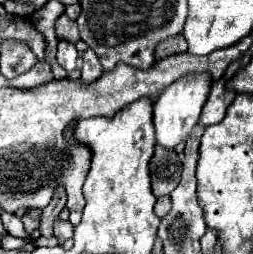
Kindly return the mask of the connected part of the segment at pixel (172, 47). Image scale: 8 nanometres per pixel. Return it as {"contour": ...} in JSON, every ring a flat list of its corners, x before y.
{"contour":[[170,36,168,40,162,40,162,44,156,46,156,60,164,58,164,56,170,56,170,54,176,54,176,52,186,52,188,50,188,44,184,40,184,36]]}

